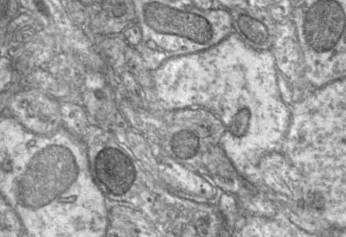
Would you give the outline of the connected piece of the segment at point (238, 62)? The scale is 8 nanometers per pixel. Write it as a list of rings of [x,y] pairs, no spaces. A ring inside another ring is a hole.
[[[236,32],[230,33],[218,44],[206,50],[186,55],[175,56],[164,61],[156,70],[152,70],[152,78],[158,101],[169,110],[184,108],[203,108],[216,115],[225,126],[219,145],[224,150],[238,174],[257,190],[252,194],[235,195],[238,206],[244,213],[272,218],[277,214],[274,203],[266,196],[264,190],[270,190],[263,182],[259,169],[260,159],[270,152],[282,152],[282,146],[291,121],[291,109],[283,102],[277,85],[277,68],[271,50],[257,51],[247,46]],[[242,109],[249,111],[249,121],[242,136],[234,135],[230,128],[234,117]]]

